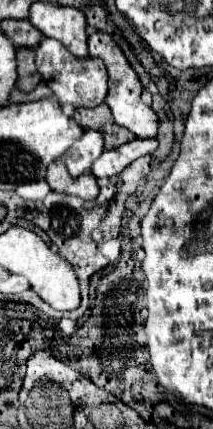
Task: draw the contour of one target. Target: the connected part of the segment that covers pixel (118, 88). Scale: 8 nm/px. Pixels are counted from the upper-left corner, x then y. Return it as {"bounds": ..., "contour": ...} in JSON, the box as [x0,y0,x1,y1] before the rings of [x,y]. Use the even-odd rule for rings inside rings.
{"bounds":[88,32,158,138],"contour":[[[94,32],[88,38],[88,48],[90,48],[90,56],[102,58],[106,68],[108,68],[110,92],[108,92],[106,104],[110,106],[116,124],[128,128],[138,138],[156,138],[156,134],[158,134],[158,114],[152,110],[152,106],[142,102],[142,98],[140,98],[142,96],[142,82],[140,82],[138,74],[134,72],[134,68],[130,66],[130,62],[126,60],[126,56],[120,50],[118,42],[110,34],[106,34],[106,32]]]}

